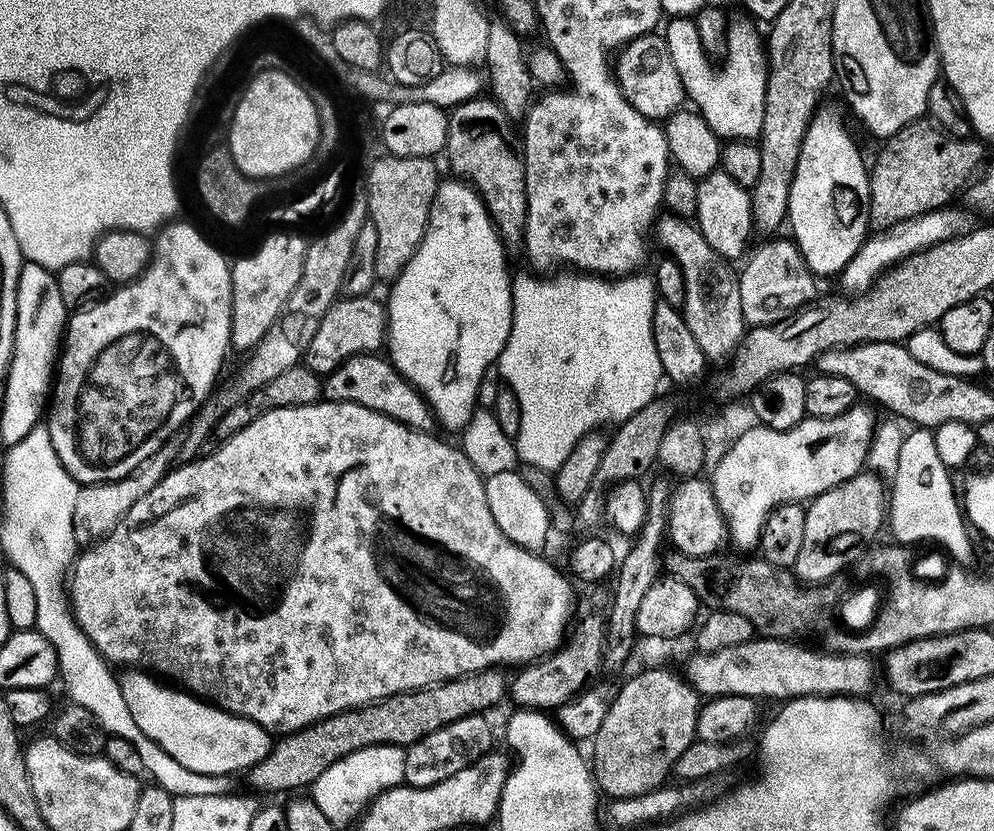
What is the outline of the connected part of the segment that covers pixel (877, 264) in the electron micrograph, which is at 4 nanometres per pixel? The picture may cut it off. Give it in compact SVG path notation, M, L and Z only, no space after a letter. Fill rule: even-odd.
M956 206L935 208L932 212L915 216L914 219L902 222L898 226L869 235L858 250L858 254L854 254L854 258L850 258L844 271L839 273L838 281L840 280L841 286L845 288L841 289L848 294L867 292L888 269L896 267L906 257L912 256L915 252L925 252L932 245L952 240L956 236L961 236L963 232L971 232L974 227L971 216L973 213L968 212L959 212Z

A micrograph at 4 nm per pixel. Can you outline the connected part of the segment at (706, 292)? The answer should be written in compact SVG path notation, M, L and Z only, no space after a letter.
M671 214L661 215L654 226L654 238L668 252L667 255L678 261L682 266L683 278L686 281L686 302L681 308L686 326L690 329L690 334L698 341L698 346L703 350L703 354L710 362L716 363L720 360L727 361L735 355L737 346L743 340L746 331L744 315L742 314L741 288L739 279L731 263L724 256L718 254L713 247L702 237L699 227L689 219Z

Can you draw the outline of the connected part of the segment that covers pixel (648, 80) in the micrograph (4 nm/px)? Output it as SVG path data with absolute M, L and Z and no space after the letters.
M649 34L639 36L628 41L619 49L620 52L620 68L618 64L618 79L620 89L626 98L626 102L630 106L634 106L634 110L638 110L638 114L642 114L647 120L655 120L663 122L674 113L681 111L683 100L686 100L686 81L680 77L678 70L674 66L674 58L670 56L670 50L666 46L663 35Z

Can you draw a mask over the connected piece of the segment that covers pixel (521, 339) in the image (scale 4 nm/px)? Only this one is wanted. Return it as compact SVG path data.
M564 270L559 274L548 274L541 278L536 274L515 277L512 280L512 332L508 335L506 346L502 350L498 367L503 383L512 387L512 392L516 395L516 404L520 407L518 419L521 428L514 438L516 451L519 459L526 464L542 466L549 470L555 470L566 462L570 450L582 437L600 430L603 424L619 426L626 418L638 414L642 406L646 406L651 400L657 399L660 388L660 380L664 376L662 362L658 362L658 350L654 350L654 330L652 329L652 319L654 318L654 306L658 299L656 282L651 275L640 276L641 274L629 274L619 278L605 278L595 274L581 274L576 270Z

